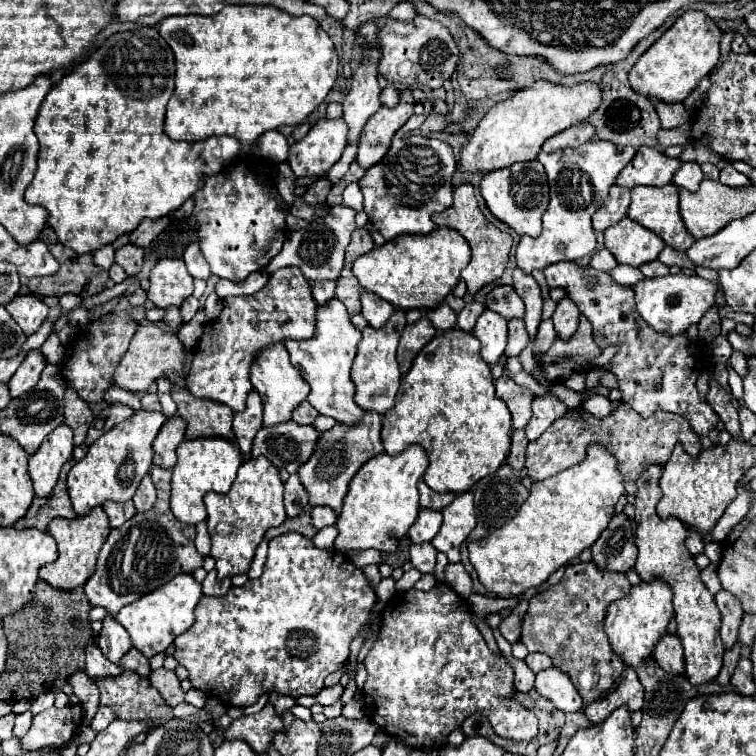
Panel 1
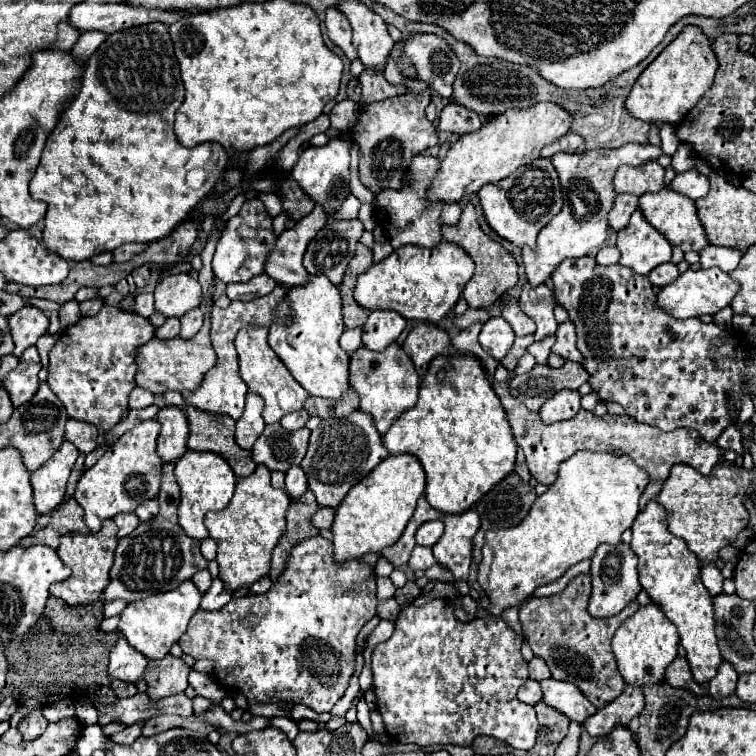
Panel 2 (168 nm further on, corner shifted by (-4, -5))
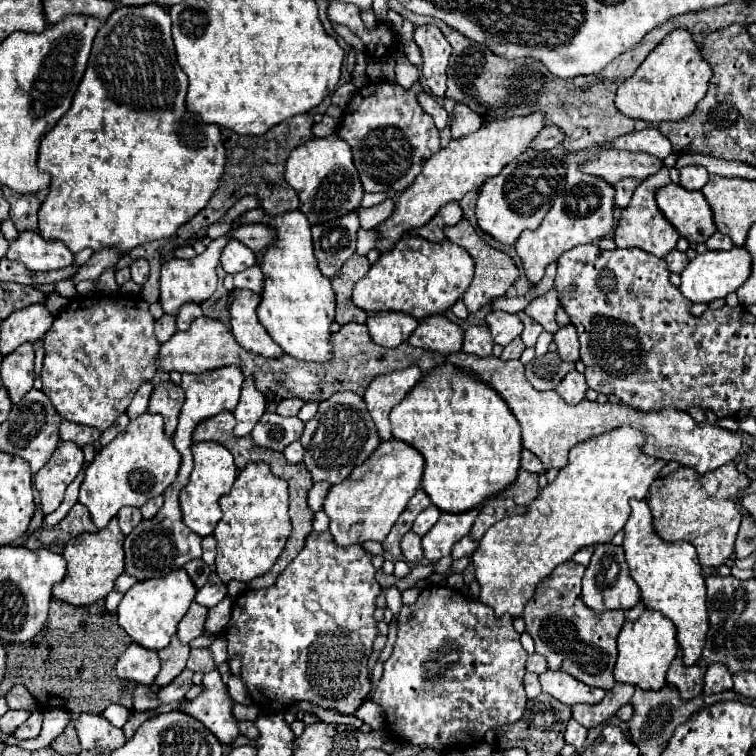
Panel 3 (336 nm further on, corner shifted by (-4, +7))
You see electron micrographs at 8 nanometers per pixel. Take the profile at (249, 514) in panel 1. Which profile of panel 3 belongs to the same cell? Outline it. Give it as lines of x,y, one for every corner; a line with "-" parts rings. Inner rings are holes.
265,462
247,464
231,492
219,498
223,518
215,526
217,540
217,574
227,584
229,580
251,582
257,576
269,572
281,554
285,542
289,540
291,520
287,514
287,484
285,480
273,476
271,466

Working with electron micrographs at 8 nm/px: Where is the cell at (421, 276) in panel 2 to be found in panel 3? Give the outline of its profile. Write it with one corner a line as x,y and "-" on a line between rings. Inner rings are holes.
403,236
399,242
385,254
379,256
379,260
369,268
367,276
361,278
353,288
353,302
363,308
365,312
377,312
377,310
395,310
395,312
407,312
409,316
421,320
425,316
441,314
447,308
451,308
467,290
467,286
473,280
475,264
469,252
449,240
443,242
429,242
425,238
417,240
413,236

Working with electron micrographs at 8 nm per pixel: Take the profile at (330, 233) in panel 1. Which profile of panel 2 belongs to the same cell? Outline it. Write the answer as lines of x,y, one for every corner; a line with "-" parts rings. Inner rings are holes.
329,220
307,246
303,256
305,270
323,274
339,286
363,230
359,220

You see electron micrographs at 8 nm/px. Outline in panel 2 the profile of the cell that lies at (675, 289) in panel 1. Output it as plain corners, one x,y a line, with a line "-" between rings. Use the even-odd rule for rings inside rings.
699,268
699,270
687,270
685,274
681,274
675,282
667,284
659,296
657,296
657,304
667,312
671,314
673,318
679,318
679,320
685,320
685,318
699,318
699,316
705,316
705,314
717,314
721,308
729,306
731,300
735,298
735,294
739,292
739,286
735,284
735,280
727,274
727,272
721,272
719,268

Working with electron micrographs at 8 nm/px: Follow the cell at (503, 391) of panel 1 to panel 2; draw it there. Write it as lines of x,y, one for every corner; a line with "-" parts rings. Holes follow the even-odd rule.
565,362
561,368
537,364
531,372
515,376
511,380
511,394
521,400
529,410
537,412
555,392
565,388
577,390
587,380
587,370
577,362

